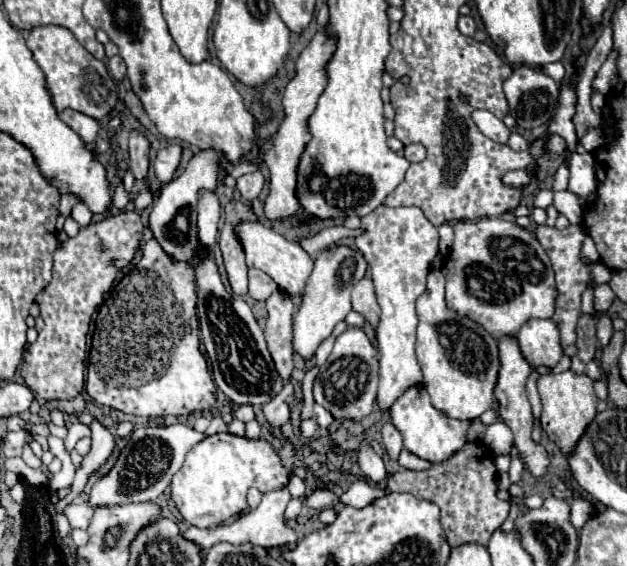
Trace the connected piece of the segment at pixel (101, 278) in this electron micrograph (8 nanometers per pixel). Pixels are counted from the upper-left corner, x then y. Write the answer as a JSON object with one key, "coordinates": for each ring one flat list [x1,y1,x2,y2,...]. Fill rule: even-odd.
{"coordinates":[[122,211,118,215,108,215,104,221,88,225,80,229,80,233,56,249,54,255,54,279,52,283,36,297,40,305,40,317,44,319,44,329,38,333,38,339,32,345,26,345,20,373,24,383,32,389,32,393,40,399,74,399,80,395,84,387,84,369,86,369,86,335,90,329,90,319,98,305,104,301,104,293,112,287,118,271,132,261,138,251,140,235,142,235,142,221,136,211]]}

